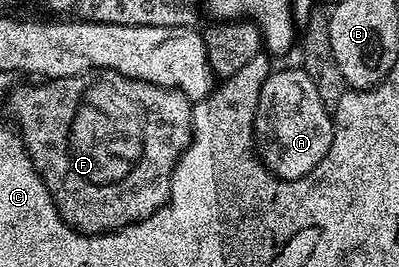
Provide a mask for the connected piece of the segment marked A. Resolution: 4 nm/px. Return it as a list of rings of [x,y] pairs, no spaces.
[[[275,69],[264,80],[260,88],[260,100],[254,113],[254,141],[256,153],[262,159],[262,163],[278,178],[287,178],[289,182],[297,178],[308,176],[324,160],[328,148],[332,148],[334,139],[335,119],[331,111],[320,100],[320,92],[316,92],[314,80],[301,70],[278,70]]]

